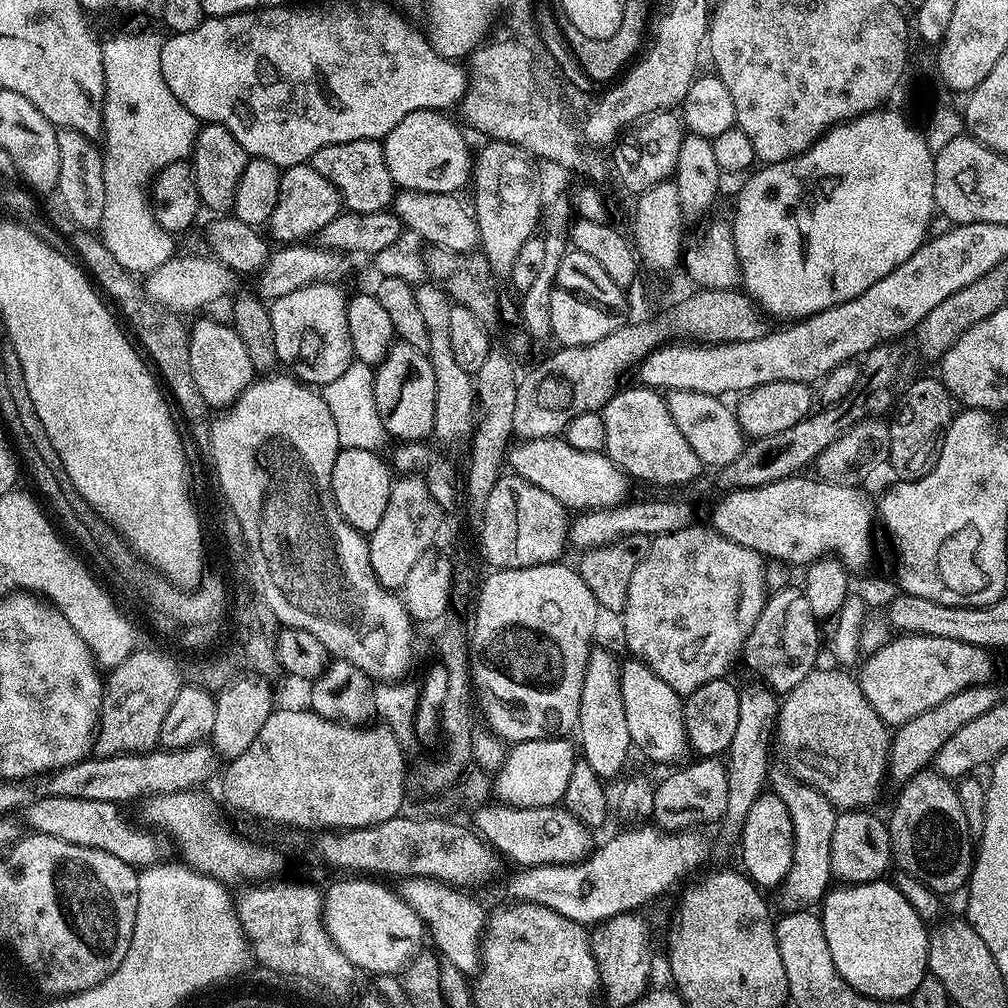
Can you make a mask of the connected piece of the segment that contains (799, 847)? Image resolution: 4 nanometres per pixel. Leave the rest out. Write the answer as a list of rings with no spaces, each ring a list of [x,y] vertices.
[[[773,767],[770,772],[770,788],[790,810],[792,829],[796,832],[792,866],[782,885],[782,892],[788,895],[791,905],[806,908],[821,903],[830,890],[833,875],[830,866],[830,842],[834,835],[837,809],[818,790],[803,784],[791,771]]]

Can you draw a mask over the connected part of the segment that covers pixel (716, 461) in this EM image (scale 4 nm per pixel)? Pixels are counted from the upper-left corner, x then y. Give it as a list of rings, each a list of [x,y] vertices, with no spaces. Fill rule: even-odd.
[[[678,390],[667,393],[670,418],[674,418],[678,430],[682,430],[682,438],[690,442],[690,450],[698,454],[701,465],[712,467],[712,470],[725,468],[742,454],[746,445],[744,431],[736,420],[735,411],[724,405],[725,401],[718,396],[698,394],[694,390]]]

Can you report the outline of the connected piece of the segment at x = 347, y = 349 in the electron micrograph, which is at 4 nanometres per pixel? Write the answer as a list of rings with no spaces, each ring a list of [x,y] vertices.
[[[331,283],[314,284],[302,290],[294,290],[285,296],[275,297],[271,301],[270,311],[272,325],[274,326],[274,346],[276,347],[276,359],[281,365],[285,364],[287,371],[297,380],[309,386],[323,386],[334,382],[347,368],[352,365],[352,343],[350,342],[350,326],[346,322],[346,310],[349,297],[343,296]]]

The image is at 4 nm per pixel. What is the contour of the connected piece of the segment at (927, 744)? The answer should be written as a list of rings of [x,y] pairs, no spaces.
[[[995,683],[975,684],[973,688],[962,690],[946,702],[938,702],[930,710],[926,710],[918,716],[912,718],[910,722],[895,729],[894,735],[890,740],[890,772],[893,777],[897,776],[900,782],[907,782],[913,776],[925,771],[935,761],[938,750],[966,726],[966,722],[974,722],[978,714],[986,714],[988,710],[995,707],[1002,700],[1002,695],[995,688]]]

